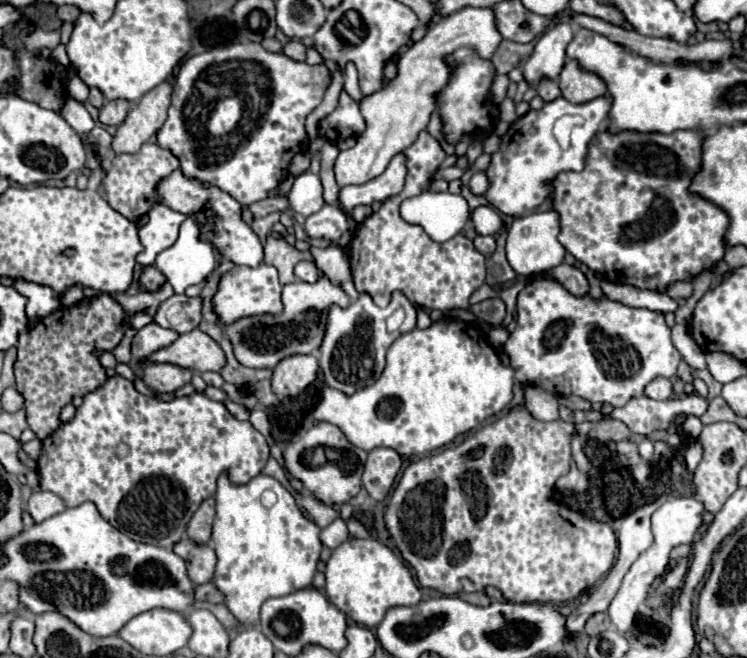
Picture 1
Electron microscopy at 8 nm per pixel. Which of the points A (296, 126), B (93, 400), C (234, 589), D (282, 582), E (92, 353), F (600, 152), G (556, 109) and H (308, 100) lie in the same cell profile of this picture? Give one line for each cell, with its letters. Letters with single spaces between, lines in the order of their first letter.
A H
B
C D
E
F
G

